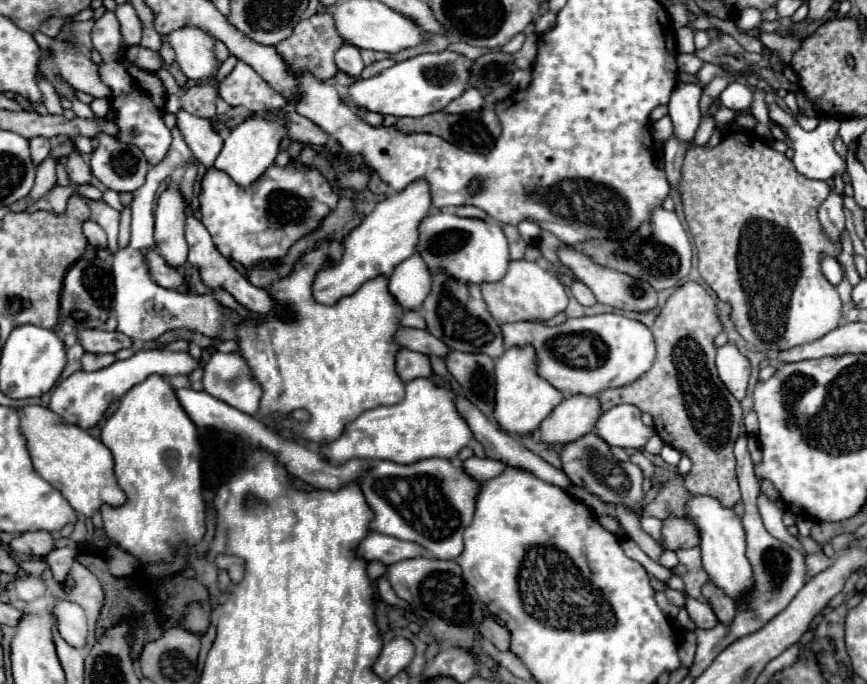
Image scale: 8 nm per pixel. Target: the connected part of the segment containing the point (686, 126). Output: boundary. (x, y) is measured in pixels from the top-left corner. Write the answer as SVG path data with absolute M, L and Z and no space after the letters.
M677 80L669 100L669 116L673 120L673 134L681 140L691 140L699 128L701 110L699 110L701 88Z

